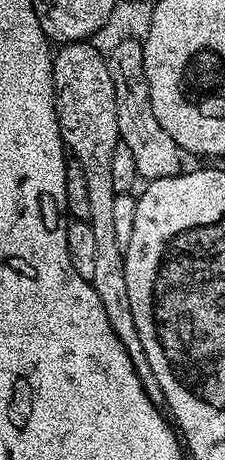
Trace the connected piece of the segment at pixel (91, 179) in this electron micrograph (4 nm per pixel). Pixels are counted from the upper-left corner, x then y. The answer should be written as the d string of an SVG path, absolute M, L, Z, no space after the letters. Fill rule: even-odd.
M88 41L66 43L55 52L52 61L52 83L56 87L56 116L67 154L82 169L86 197L90 201L87 218L94 229L94 241L98 248L94 256L91 285L101 298L102 307L110 317L110 325L114 325L118 341L122 341L126 353L132 358L132 364L136 366L149 397L159 400L160 386L156 384L154 373L146 361L146 353L138 337L138 325L134 325L134 313L130 313L124 247L118 237L114 237L114 201L118 192L114 189L111 170L114 149L120 142L118 105L114 105L114 81L110 81L105 52L100 52L98 48L91 47L92 45Z

